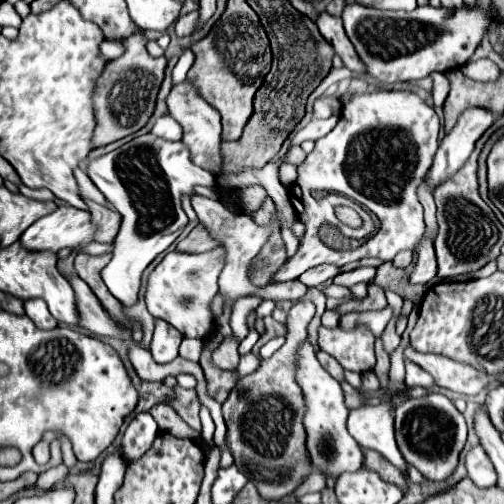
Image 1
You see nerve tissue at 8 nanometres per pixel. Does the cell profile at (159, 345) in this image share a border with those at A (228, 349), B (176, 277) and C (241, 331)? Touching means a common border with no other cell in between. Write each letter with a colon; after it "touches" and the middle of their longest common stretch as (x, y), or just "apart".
A: apart
B: touches (172, 326)
C: apart

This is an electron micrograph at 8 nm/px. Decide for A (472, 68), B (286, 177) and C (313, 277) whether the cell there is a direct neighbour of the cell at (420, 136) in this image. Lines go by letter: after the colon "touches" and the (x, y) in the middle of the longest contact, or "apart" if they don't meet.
A: apart
B: touches (297, 175)
C: touches (318, 264)

